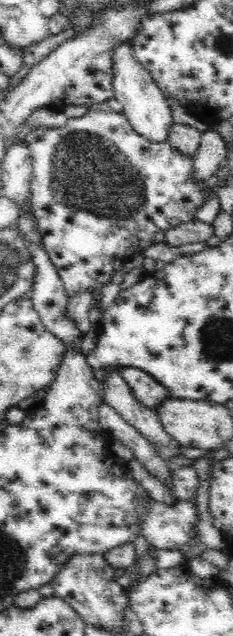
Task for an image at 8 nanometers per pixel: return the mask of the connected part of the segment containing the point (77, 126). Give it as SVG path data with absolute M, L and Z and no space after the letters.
M115 98L96 103L90 106L89 111L81 117L73 118L69 125L59 127L32 127L25 136L25 145L30 152L31 165L33 168L33 179L31 180L31 208L33 216L38 225L38 232L42 235L44 249L52 263L56 265L64 288L68 296L74 296L76 292L82 289L94 289L94 298L98 296L97 288L100 284L110 281L110 275L114 270L126 264L135 252L142 252L148 246L152 246L152 236L158 230L168 230L183 222L194 219L196 209L204 204L204 184L193 184L191 181L192 158L183 156L178 149L174 148L169 142L166 144L154 144L145 138L142 138L130 126L125 117L123 106Z

